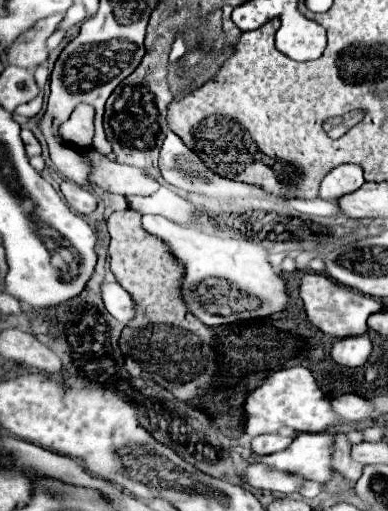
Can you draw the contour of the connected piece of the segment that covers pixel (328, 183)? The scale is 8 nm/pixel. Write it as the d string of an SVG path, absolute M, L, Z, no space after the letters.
M340 165L328 173L320 185L320 197L328 201L336 201L346 193L356 191L364 185L364 175L360 165Z

